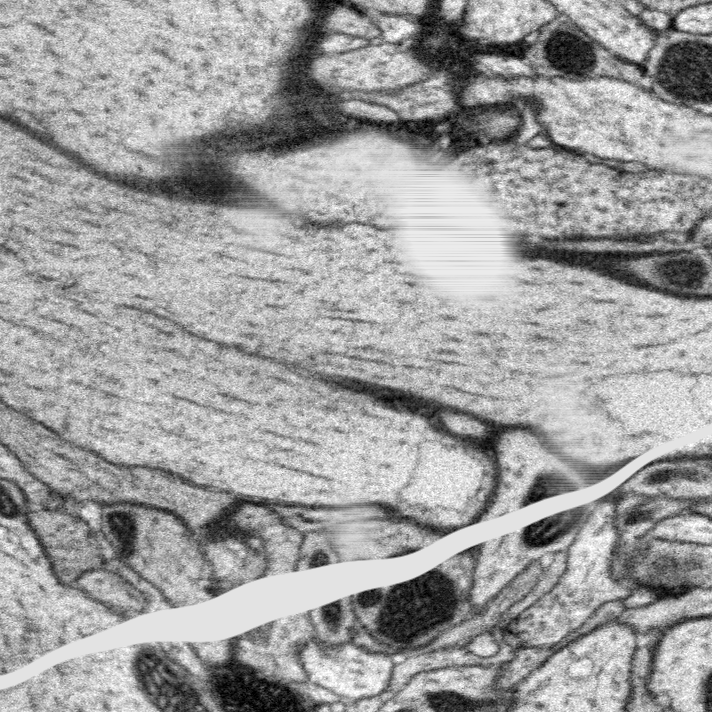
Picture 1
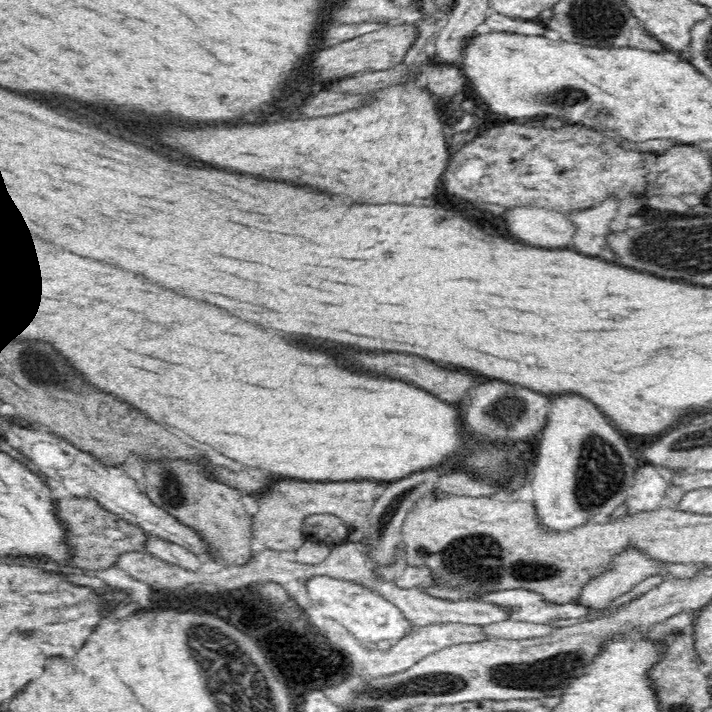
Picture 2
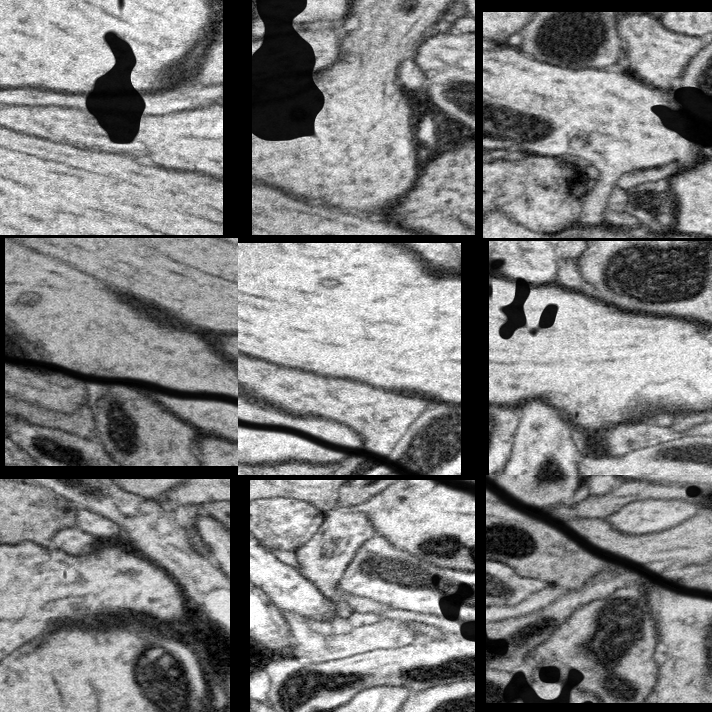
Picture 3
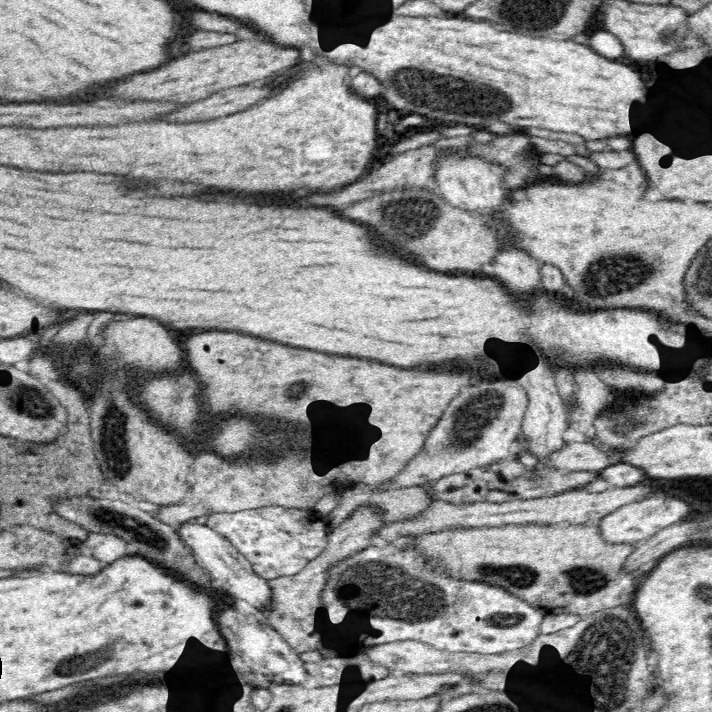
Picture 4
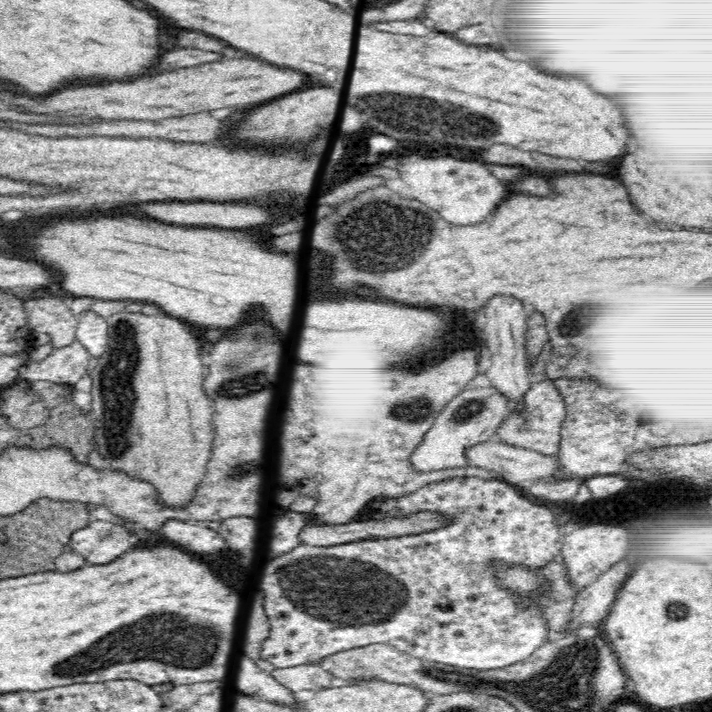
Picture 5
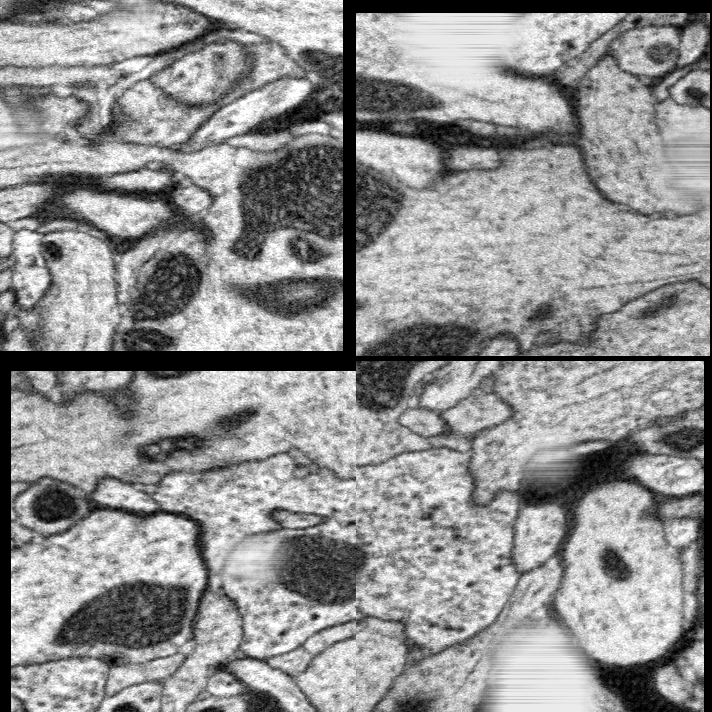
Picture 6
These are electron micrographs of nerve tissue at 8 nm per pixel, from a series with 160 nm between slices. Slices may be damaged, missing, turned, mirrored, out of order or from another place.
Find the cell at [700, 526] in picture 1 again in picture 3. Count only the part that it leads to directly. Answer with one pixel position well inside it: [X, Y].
[645, 517]

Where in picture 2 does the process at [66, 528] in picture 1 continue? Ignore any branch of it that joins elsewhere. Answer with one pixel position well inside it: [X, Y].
[99, 538]

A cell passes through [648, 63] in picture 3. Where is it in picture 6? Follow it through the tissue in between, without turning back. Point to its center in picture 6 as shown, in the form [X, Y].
[647, 50]

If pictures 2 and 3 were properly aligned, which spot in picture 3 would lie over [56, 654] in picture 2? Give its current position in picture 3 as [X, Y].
[0, 637]

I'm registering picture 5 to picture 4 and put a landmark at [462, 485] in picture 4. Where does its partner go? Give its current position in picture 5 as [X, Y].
[434, 495]

